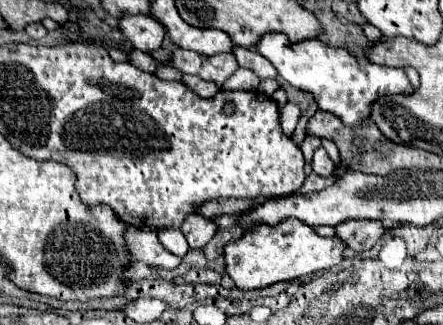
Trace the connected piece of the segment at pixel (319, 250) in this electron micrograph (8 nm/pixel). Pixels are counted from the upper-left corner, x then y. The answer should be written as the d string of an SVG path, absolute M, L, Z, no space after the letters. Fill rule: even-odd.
M285 218L279 224L259 224L255 230L247 230L241 238L233 240L225 248L225 274L229 274L239 290L265 288L275 282L293 280L319 270L329 270L343 258L341 240L321 238L315 230L301 220Z

